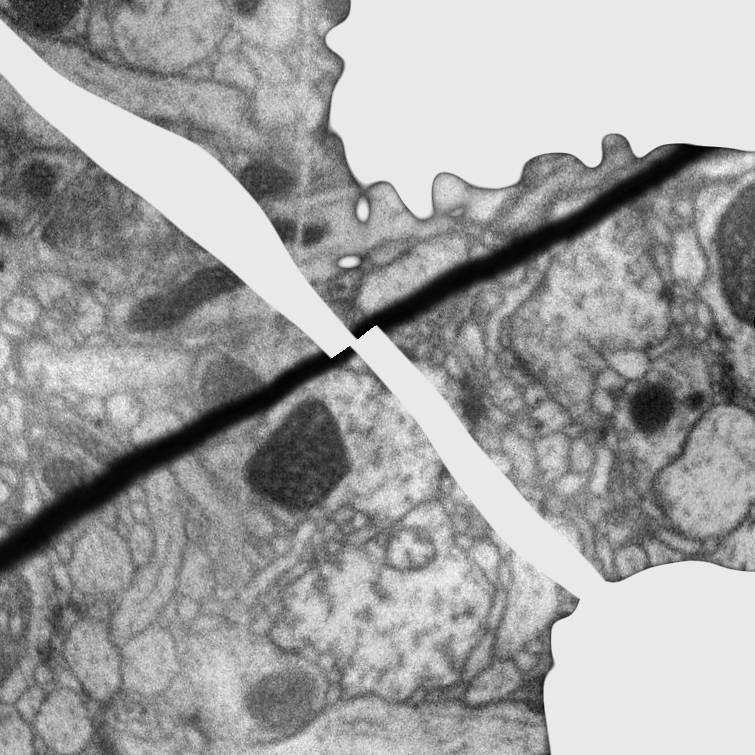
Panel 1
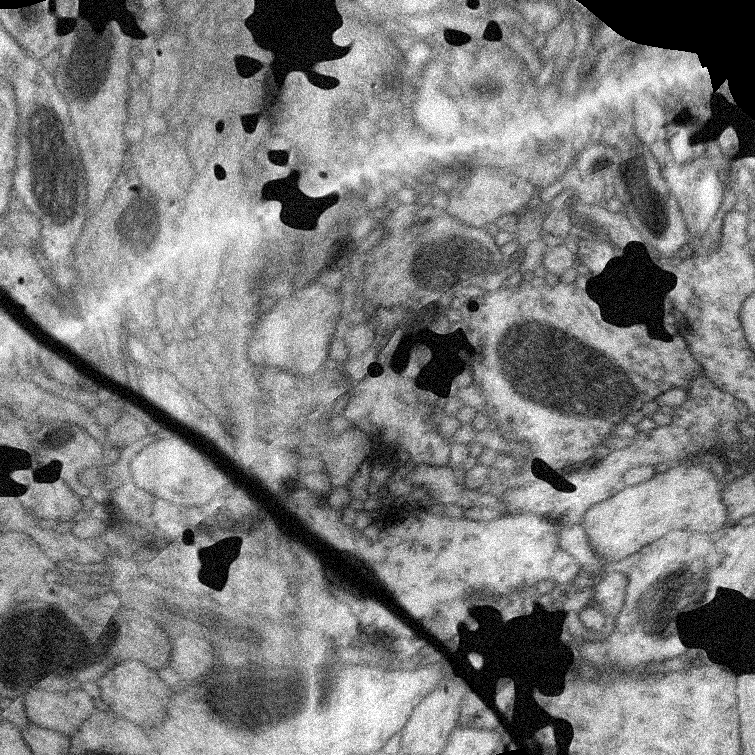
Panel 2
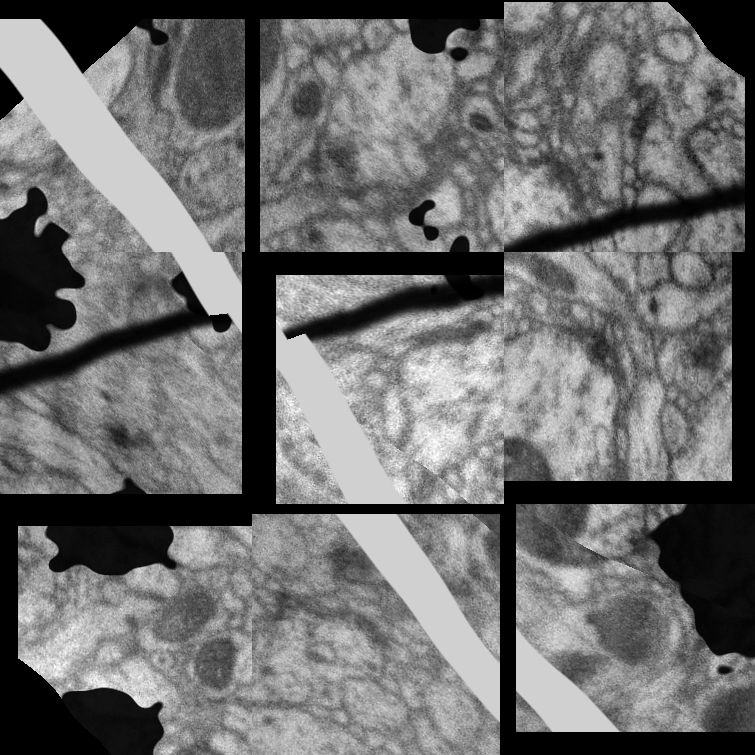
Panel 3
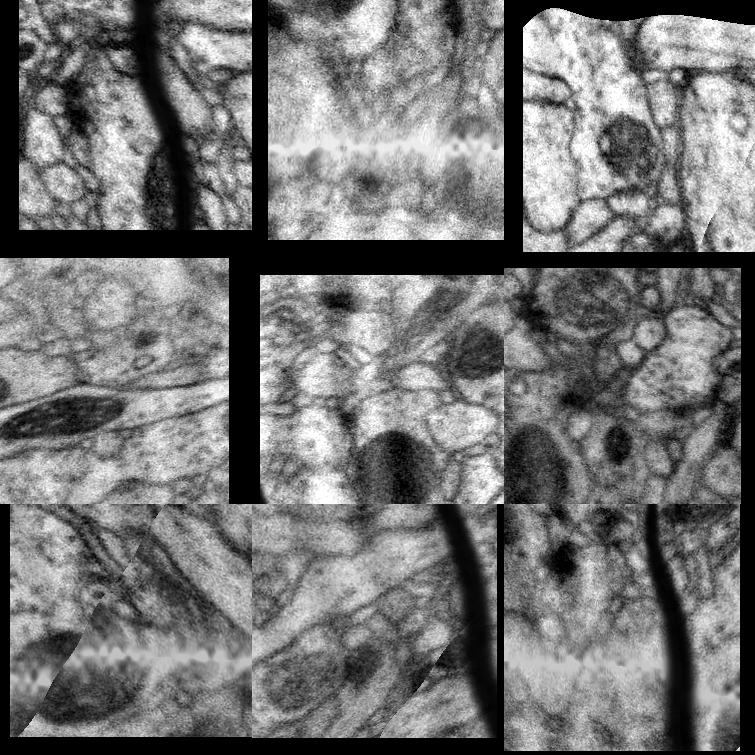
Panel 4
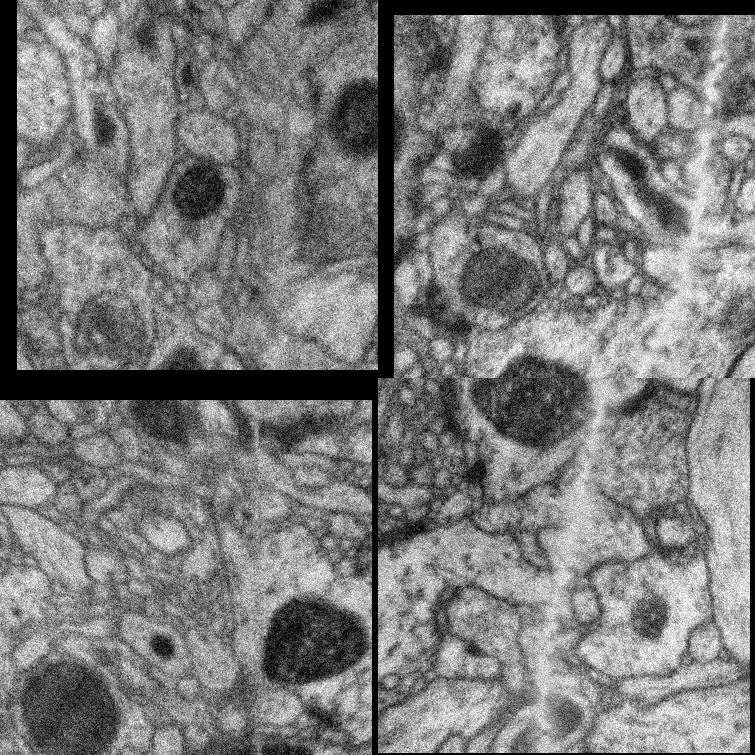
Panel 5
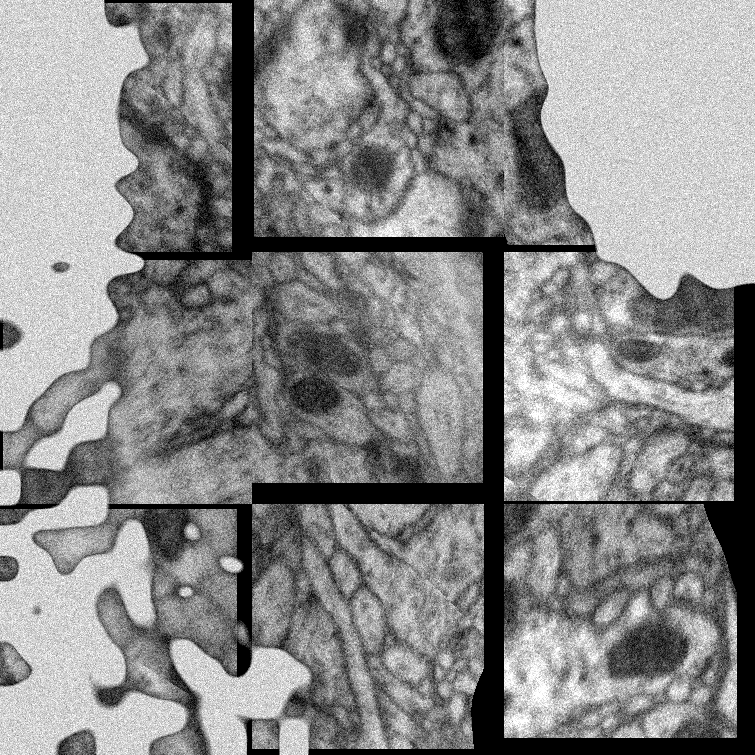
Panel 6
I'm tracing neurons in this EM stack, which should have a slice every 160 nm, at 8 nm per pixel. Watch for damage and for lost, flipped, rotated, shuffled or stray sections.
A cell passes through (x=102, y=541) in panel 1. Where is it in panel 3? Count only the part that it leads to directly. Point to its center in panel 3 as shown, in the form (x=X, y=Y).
(x=366, y=703)

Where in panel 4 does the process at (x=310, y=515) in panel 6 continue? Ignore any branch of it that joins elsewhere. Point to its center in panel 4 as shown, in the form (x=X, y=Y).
(x=532, y=247)

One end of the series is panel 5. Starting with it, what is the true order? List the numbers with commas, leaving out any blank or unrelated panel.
5, 2, 4, 3, 6, 1

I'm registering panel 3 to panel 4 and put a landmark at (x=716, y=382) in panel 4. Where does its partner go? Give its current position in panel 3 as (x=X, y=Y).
(x=429, y=119)

